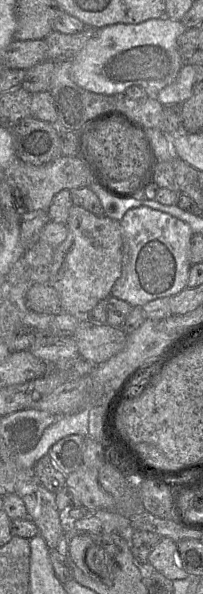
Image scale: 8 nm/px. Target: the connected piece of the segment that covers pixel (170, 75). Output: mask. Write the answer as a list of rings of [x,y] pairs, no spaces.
[[[168,17],[150,19],[139,24],[113,24],[97,29],[72,59],[71,78],[81,88],[97,94],[123,96],[129,87],[139,86],[147,92],[149,98],[156,99],[159,91],[176,79],[184,65],[178,49],[178,39],[186,30],[182,21]]]

